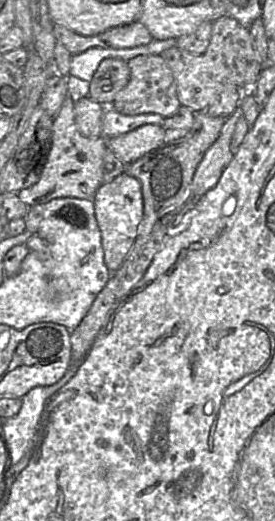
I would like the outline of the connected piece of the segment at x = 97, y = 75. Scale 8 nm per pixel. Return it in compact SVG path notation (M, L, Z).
M119 58L104 59L93 75L88 96L103 106L110 106L129 80L130 69L126 61Z

